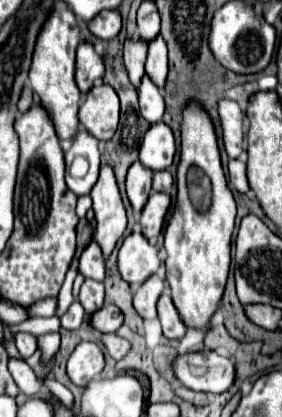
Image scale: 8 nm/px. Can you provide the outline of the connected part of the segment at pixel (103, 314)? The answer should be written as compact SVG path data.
M107 304L107 306L99 308L97 312L93 312L93 316L87 316L85 322L93 330L97 330L101 334L109 334L109 332L117 332L119 330L119 326L123 324L123 314L121 314L121 310L117 306Z

